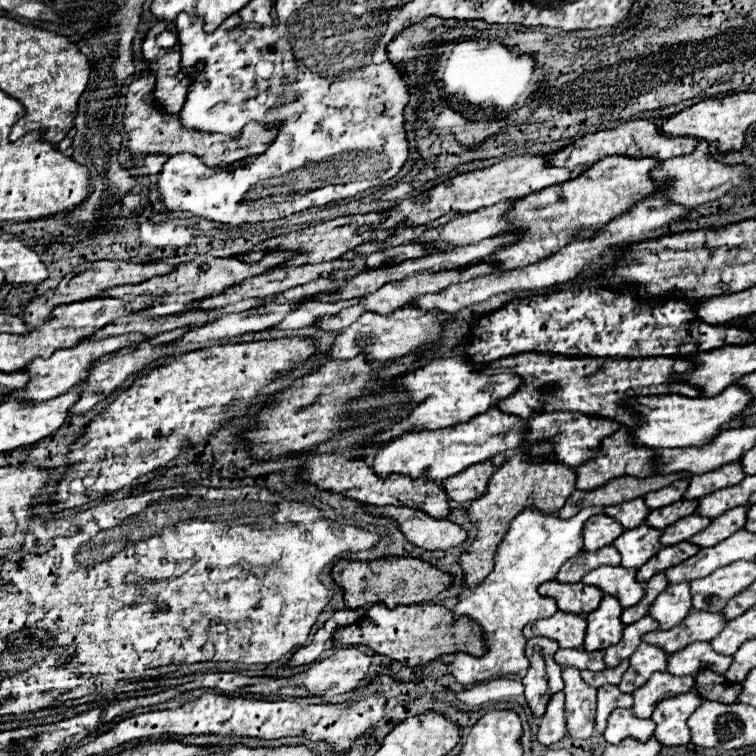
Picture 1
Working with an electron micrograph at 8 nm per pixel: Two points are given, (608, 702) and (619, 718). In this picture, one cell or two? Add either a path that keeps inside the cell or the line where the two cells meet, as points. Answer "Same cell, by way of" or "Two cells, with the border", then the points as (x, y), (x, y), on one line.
Two cells, with the border (603, 734), (607, 727), (608, 717), (610, 716), (610, 713), (614, 711), (614, 709), (632, 708)

